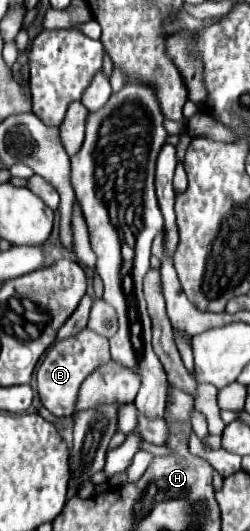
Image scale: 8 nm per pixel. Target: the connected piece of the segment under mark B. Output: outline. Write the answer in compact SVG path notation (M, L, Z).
M89 327L81 329L73 339L63 339L61 343L53 343L49 351L43 355L41 365L37 369L37 391L45 409L49 409L57 417L71 417L73 407L77 403L77 391L85 377L93 373L99 365L107 363L109 355L109 341Z

